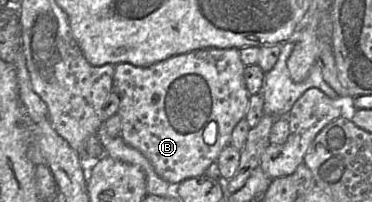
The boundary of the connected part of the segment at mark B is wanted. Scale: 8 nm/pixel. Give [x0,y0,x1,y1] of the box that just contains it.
[112,48,251,184]

